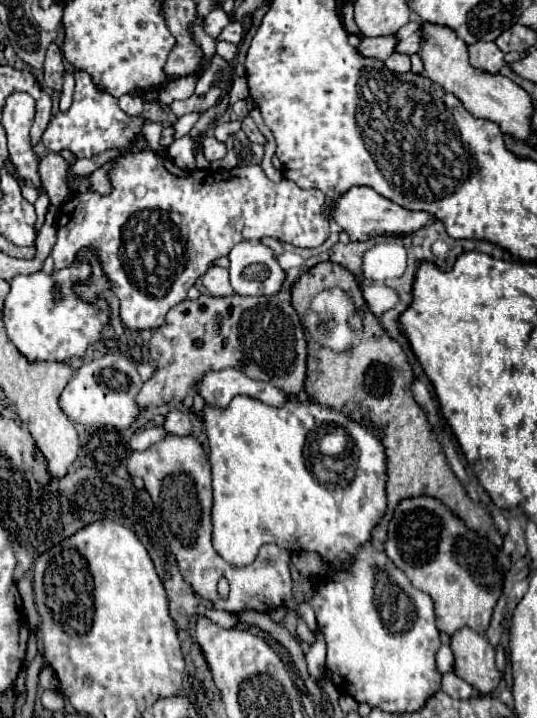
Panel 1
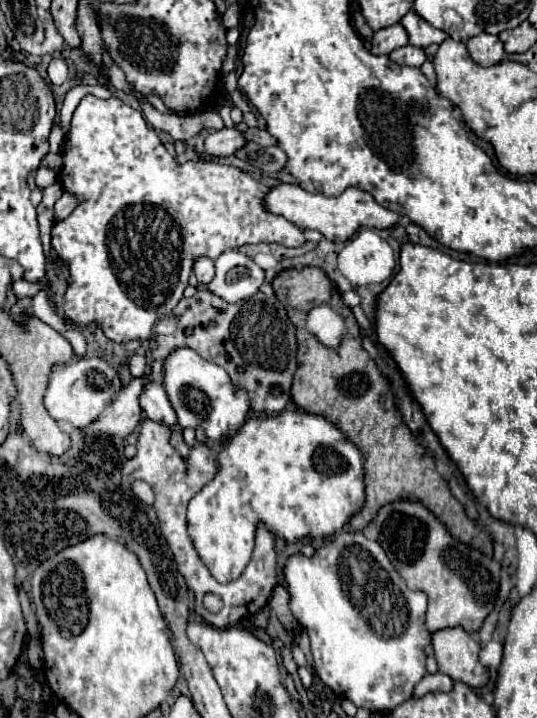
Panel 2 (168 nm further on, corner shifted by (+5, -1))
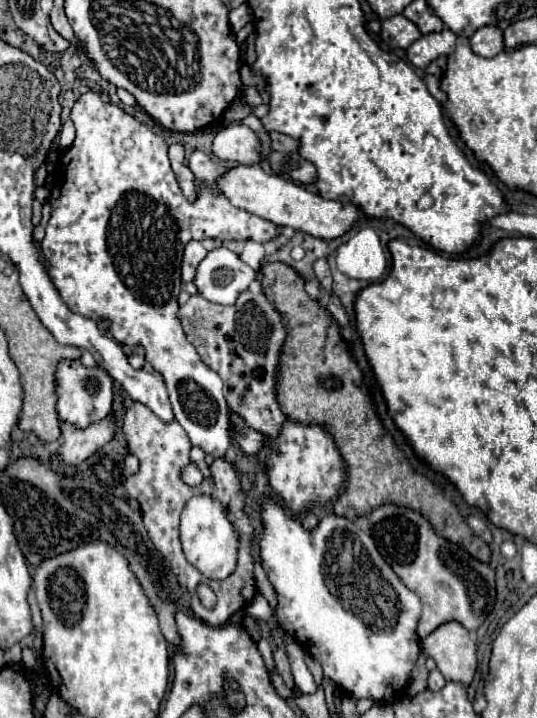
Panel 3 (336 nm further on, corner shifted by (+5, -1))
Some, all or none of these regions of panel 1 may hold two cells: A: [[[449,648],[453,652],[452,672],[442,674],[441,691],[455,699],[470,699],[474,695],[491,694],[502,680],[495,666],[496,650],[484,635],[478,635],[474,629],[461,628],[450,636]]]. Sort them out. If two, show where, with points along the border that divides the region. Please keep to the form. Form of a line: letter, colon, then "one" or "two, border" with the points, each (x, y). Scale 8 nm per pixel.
A: two, border (451, 672), (462, 678), (476, 693)

